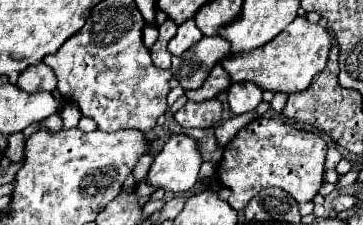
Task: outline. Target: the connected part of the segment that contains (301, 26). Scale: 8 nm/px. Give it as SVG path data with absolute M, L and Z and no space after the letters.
M297 17L273 41L265 43L263 47L247 55L223 59L221 65L229 73L231 83L251 81L263 91L273 91L273 93L281 91L281 93L291 95L291 93L305 91L311 85L311 79L319 71L323 71L329 49L331 49L331 35L327 33L327 29L323 29L321 25L309 23L305 17Z

